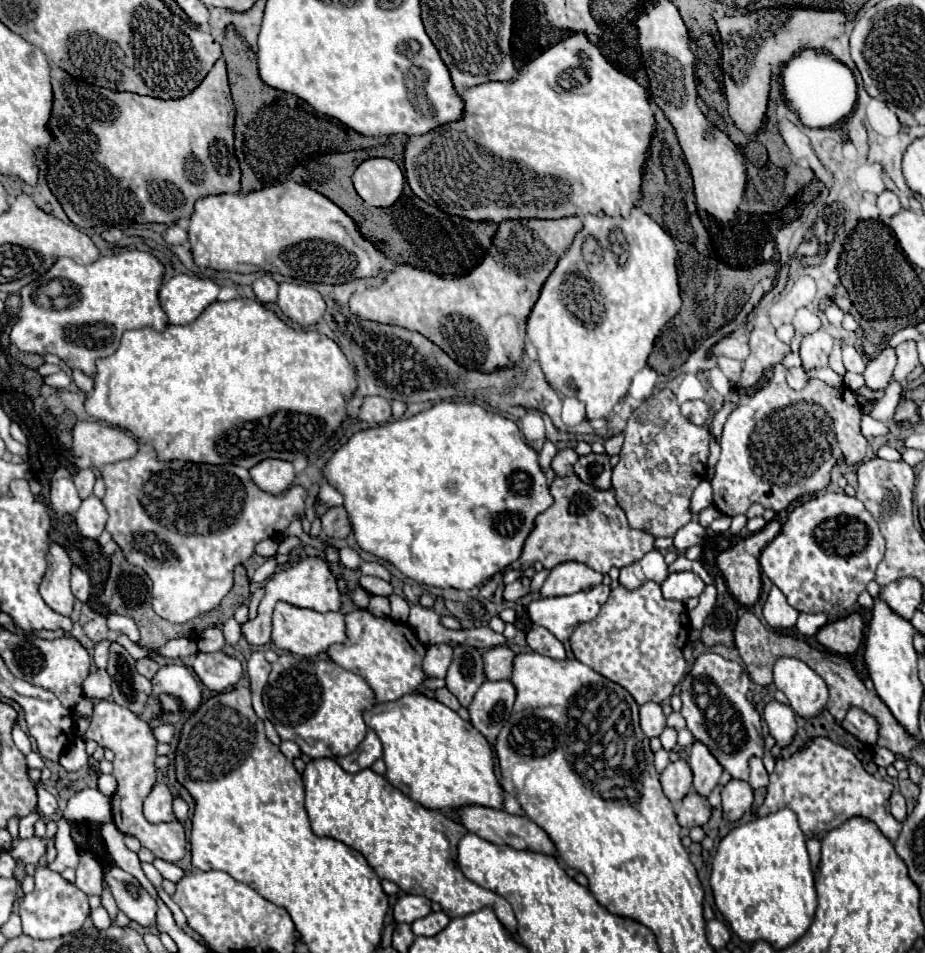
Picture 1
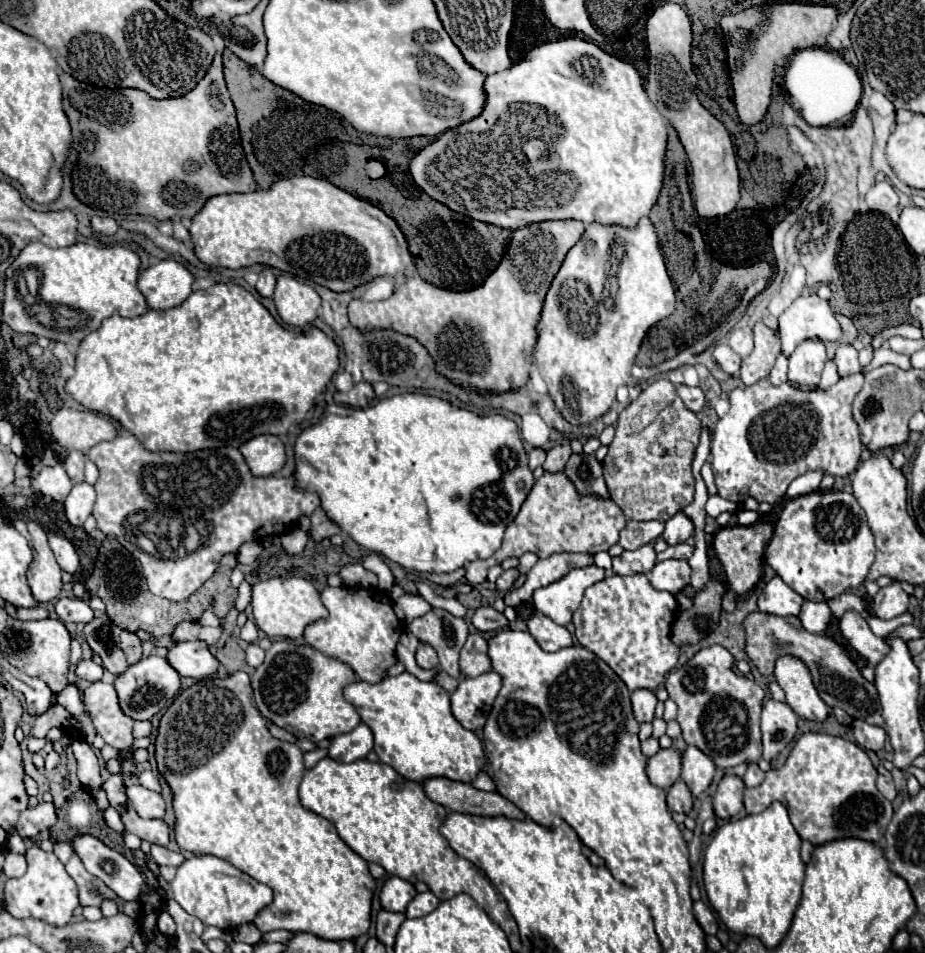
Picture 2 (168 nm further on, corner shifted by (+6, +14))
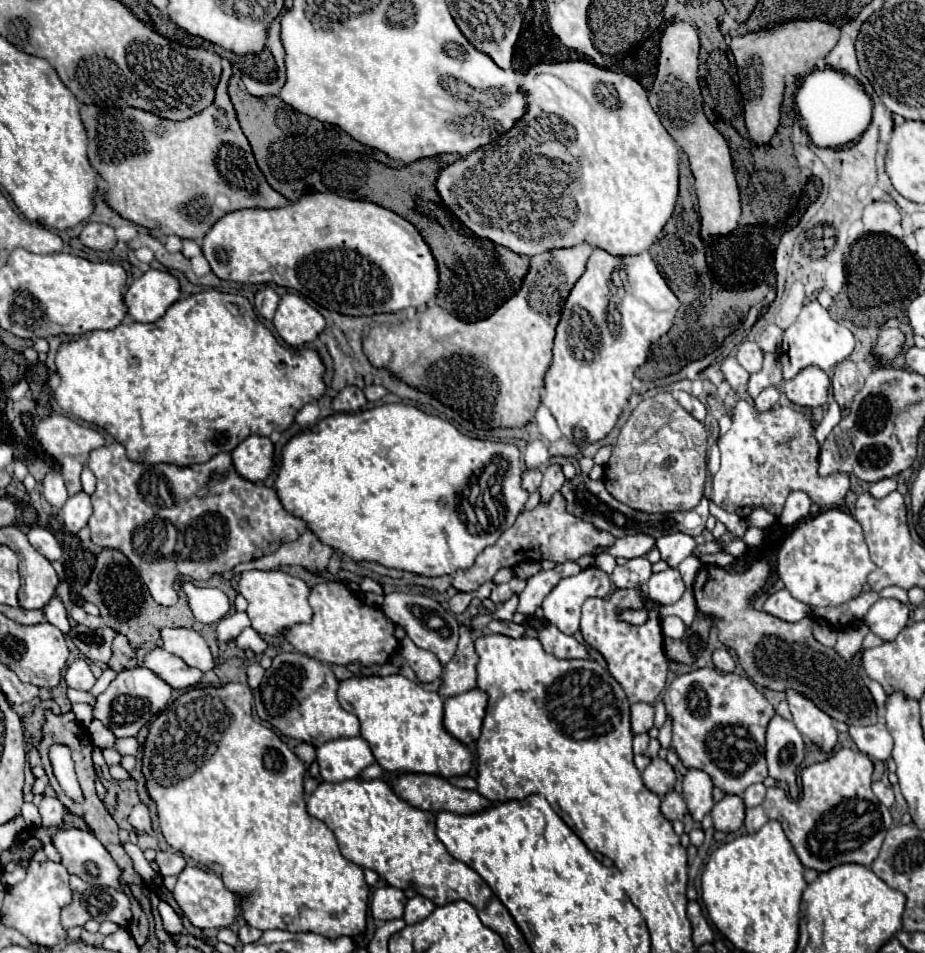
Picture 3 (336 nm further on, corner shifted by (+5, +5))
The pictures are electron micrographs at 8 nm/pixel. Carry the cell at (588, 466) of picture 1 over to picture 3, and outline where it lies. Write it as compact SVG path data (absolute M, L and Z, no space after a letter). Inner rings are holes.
M578 473L574 479L566 481L560 489L560 493L564 495L566 503L568 503L568 511L578 515L580 519L586 519L590 523L594 523L594 527L604 529L608 533L612 533L614 537L622 537L622 535L634 535L638 531L646 531L648 535L654 535L654 539L672 533L672 531L682 531L688 533L692 537L698 537L704 529L706 529L706 519L708 519L708 499L702 497L700 505L694 507L694 511L684 511L684 513L670 513L670 515L646 515L642 511L634 511L630 507L626 507L624 503L616 501L604 487L604 481L598 479L590 479L584 473Z

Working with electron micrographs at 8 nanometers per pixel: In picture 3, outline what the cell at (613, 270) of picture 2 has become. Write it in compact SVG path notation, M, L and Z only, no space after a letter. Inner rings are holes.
M594 247L586 271L574 283L560 315L554 337L552 363L544 375L542 403L552 411L558 427L572 443L594 443L606 437L616 425L624 405L632 395L634 371L646 361L652 341L660 339L674 321L680 303L670 291L658 267L648 251L630 257L610 255L608 251Z

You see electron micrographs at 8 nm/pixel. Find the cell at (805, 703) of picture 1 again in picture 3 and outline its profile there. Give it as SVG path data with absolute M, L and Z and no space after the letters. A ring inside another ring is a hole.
M786 689L786 701L790 705L792 721L796 723L798 731L822 751L832 751L838 737L834 719L820 711L808 697L798 693L796 689Z

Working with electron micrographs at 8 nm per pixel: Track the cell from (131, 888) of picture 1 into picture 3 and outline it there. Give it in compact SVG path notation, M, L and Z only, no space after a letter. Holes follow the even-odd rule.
M66 829L58 831L52 843L60 851L62 865L68 869L68 873L78 875L86 883L106 885L122 891L122 871L94 833Z

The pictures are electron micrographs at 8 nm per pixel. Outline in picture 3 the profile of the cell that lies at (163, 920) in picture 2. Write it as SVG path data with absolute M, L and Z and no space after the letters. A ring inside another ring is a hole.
M160 903L160 915L162 915L162 923L164 923L164 927L166 927L166 931L170 933L170 935L178 935L180 931L182 931L182 921L180 921L180 917L176 915L176 911L168 905L168 903Z

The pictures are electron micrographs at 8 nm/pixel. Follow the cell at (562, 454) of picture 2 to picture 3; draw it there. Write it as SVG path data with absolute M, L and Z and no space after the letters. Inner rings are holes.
M550 465L550 467L544 471L544 479L542 479L542 485L540 485L542 501L548 501L548 499L562 487L564 481L566 481L566 477L564 477L564 473L562 473L562 467L560 467L560 465Z

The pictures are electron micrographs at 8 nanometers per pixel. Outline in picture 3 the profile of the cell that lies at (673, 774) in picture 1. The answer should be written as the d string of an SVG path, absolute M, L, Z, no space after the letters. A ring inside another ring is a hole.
M656 757L650 761L650 765L644 769L642 773L642 779L644 779L644 785L656 793L658 797L664 797L668 791L674 789L674 783L676 783L676 775L674 775L674 769L670 767L668 761Z

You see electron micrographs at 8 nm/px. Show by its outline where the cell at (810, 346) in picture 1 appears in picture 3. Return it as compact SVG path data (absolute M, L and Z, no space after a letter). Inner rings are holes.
M804 367L796 377L784 383L786 397L802 407L818 407L826 403L830 379L820 367Z

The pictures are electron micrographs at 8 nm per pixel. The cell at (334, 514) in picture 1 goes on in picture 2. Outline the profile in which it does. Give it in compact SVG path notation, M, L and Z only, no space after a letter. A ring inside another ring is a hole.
M317 508L313 514L311 514L311 530L309 530L309 534L311 534L311 538L315 540L315 542L321 542L321 540L325 540L325 538L331 538L333 534L339 534L341 530L327 518L327 514L321 510L321 508Z

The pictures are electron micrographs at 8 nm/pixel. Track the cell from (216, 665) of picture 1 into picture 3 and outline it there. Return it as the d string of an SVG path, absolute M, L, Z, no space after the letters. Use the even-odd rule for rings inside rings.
M156 647L144 657L144 667L162 677L172 689L188 689L202 681L202 671L188 667L180 657Z

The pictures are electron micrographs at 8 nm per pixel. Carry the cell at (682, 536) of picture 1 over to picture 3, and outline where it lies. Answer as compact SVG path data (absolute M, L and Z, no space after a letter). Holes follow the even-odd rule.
M670 533L664 535L656 541L656 547L662 553L662 559L670 565L670 567L678 567L688 555L694 553L696 549L696 541L686 535L686 533Z

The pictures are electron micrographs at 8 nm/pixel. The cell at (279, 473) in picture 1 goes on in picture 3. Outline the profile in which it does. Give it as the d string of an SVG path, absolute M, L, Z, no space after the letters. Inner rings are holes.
M250 435L232 451L236 471L252 481L264 481L274 469L274 445L268 437Z

